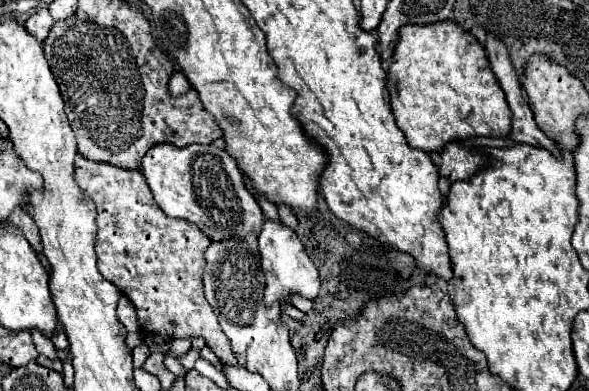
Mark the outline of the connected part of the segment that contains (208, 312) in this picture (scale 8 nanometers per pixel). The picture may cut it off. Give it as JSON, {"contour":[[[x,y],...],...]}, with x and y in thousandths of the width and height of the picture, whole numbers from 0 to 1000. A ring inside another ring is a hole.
{"contour":[[[131,399],[127,460],[165,527],[161,645],[168,696],[229,777],[239,854],[270,854],[277,870],[341,859],[368,916],[402,931],[389,870],[345,752],[341,691],[355,609],[334,578],[280,552],[239,435],[205,435]]]}

